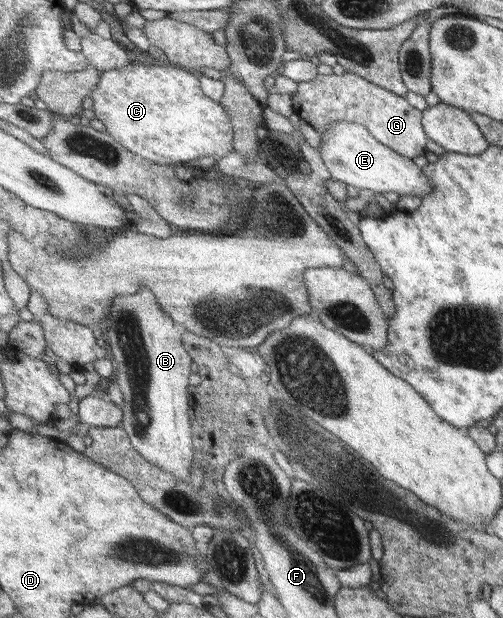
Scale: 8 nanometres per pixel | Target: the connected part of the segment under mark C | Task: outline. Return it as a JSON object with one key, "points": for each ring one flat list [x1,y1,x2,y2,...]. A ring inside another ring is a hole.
{"points":[[133,60,123,69,114,69,101,75,100,84,91,94,93,112,115,141,122,143,139,157,160,165,175,165,217,156,226,157,235,149,235,131,229,113,222,104,206,96,200,75,174,65,142,64]]}

